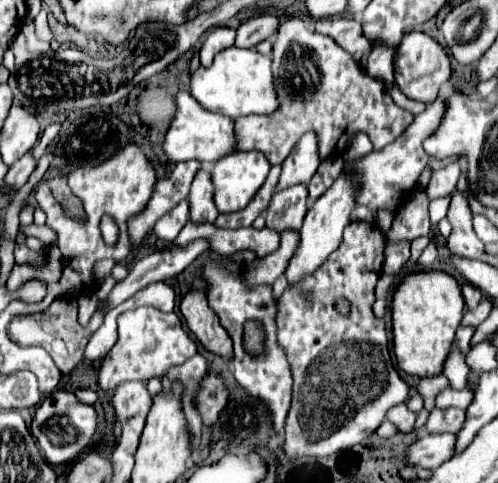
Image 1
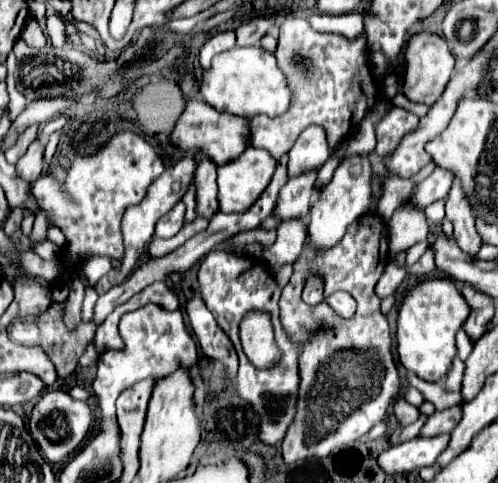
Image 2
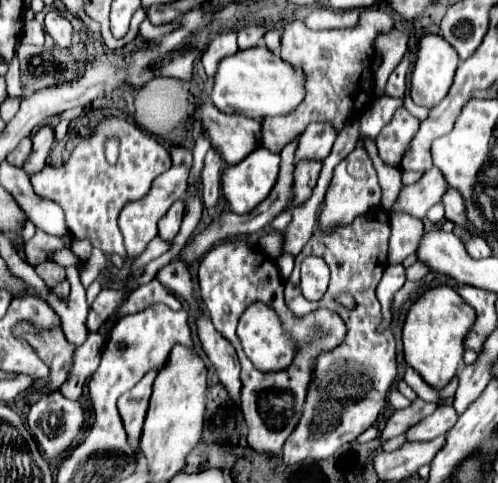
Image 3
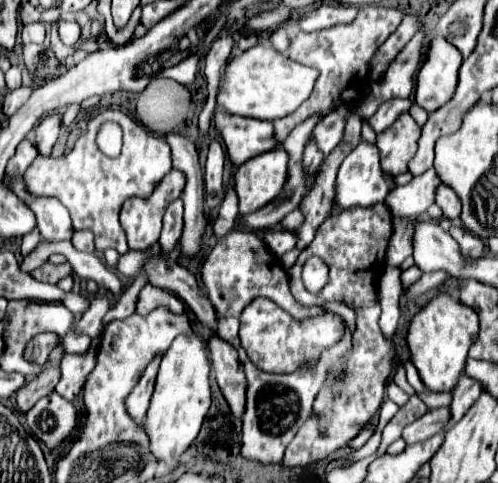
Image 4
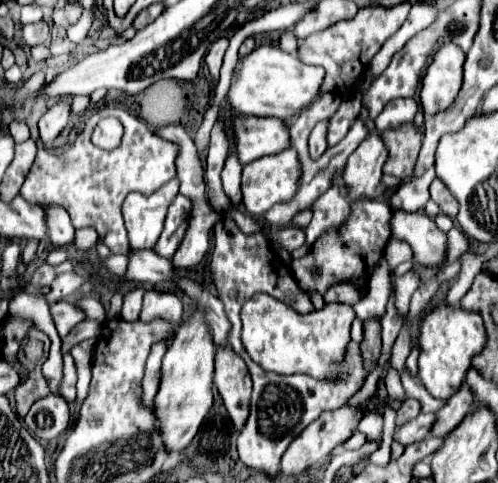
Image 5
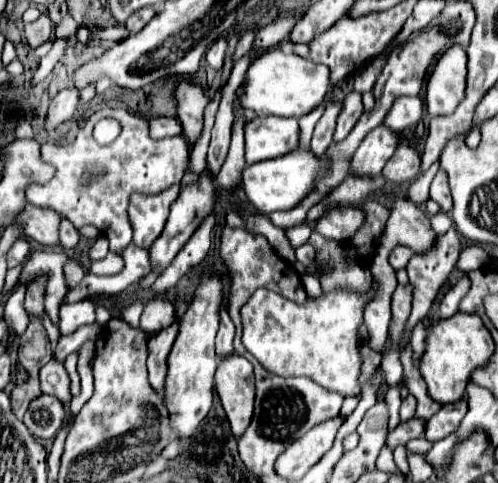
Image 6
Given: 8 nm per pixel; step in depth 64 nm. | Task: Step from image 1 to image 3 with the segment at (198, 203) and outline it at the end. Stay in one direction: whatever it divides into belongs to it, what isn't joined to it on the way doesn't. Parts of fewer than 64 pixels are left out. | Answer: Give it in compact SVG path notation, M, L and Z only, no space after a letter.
M210 148L204 158L204 168L200 174L202 184L202 202L204 208L214 208L220 200L220 174L222 174L222 156L216 148Z

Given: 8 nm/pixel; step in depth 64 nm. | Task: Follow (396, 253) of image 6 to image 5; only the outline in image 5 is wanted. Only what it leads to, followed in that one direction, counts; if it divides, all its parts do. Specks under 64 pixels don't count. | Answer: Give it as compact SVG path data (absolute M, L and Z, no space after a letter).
M392 240L386 248L386 260L388 260L390 268L396 268L398 264L412 260L412 248L408 248L408 244L404 244L400 240Z

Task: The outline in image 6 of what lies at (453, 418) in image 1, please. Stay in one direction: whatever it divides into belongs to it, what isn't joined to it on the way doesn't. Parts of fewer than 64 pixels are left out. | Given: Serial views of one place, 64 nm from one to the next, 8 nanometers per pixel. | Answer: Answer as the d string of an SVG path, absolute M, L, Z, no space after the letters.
M410 418L408 422L400 422L388 436L386 436L386 446L394 450L396 446L404 446L410 438L422 436L424 434L424 420L420 418Z

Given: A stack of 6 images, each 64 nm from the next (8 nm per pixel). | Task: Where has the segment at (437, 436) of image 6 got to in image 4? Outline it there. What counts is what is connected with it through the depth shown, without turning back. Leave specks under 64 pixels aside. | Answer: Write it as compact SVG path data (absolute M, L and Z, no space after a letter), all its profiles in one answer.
M460 376L460 384L452 392L452 404L450 404L450 426L456 424L466 410L478 400L480 396L480 384L476 380L468 380L468 376Z

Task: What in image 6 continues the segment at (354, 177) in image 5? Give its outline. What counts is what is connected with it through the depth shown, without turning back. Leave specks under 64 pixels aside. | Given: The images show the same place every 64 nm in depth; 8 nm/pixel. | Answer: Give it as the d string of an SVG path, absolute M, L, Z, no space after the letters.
M380 124L362 140L360 148L352 156L350 170L354 176L374 178L382 172L388 158L394 154L400 142L400 132Z

